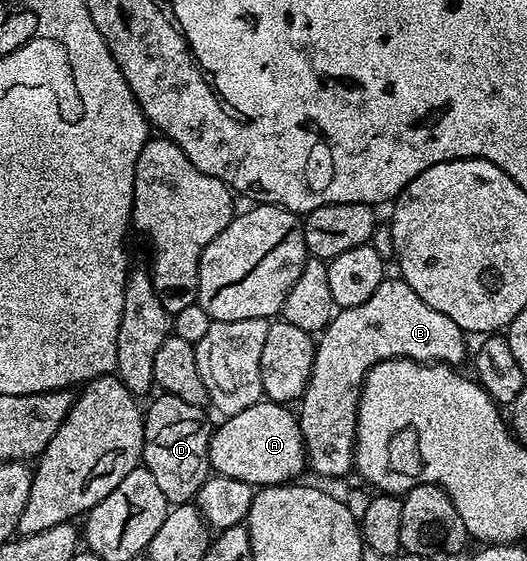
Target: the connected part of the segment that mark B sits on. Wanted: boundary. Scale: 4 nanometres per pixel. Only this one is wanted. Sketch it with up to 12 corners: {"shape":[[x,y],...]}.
{"shape":[[399,277],[337,310],[298,403],[308,467],[353,470],[384,359],[460,365],[466,332]]}

